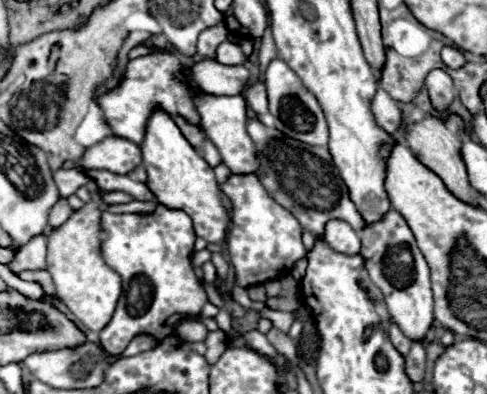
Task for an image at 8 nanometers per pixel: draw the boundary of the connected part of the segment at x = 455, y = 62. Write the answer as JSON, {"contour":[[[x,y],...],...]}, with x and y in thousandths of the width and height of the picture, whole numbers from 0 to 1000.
{"contour":[[[912,117],[912,127],[908,127],[908,152],[912,152],[912,162],[916,162],[920,173],[949,173],[949,168],[957,162],[949,132],[936,127],[936,122],[928,122],[928,117]]]}

